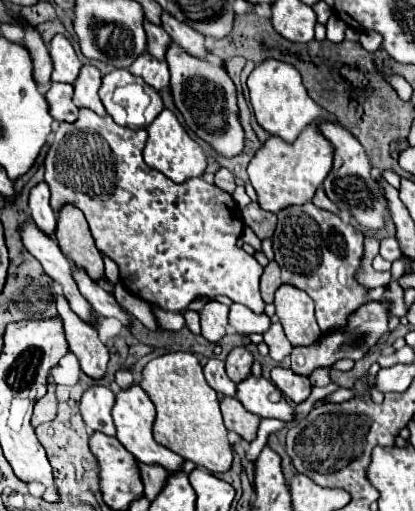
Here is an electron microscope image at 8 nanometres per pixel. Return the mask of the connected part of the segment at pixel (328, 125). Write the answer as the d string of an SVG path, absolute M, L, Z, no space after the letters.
M321 122L319 124L323 136L327 140L331 140L331 144L335 146L335 160L333 160L333 168L327 174L323 188L327 198L339 208L339 214L345 218L353 218L357 220L359 226L377 232L381 228L385 228L385 218L389 216L389 206L387 206L387 198L385 192L381 190L381 186L377 184L377 180L371 176L371 162L363 150L363 146L359 144L359 140L345 130L341 124L335 122Z

